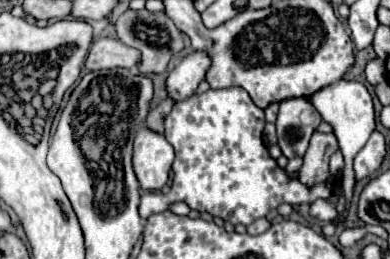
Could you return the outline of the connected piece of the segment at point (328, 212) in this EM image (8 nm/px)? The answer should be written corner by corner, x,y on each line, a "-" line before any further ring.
333,195
331,201
317,199
317,201
311,205
311,215
317,217
317,219
321,219
321,221
333,221
333,219
337,217
335,205
337,205
337,195

